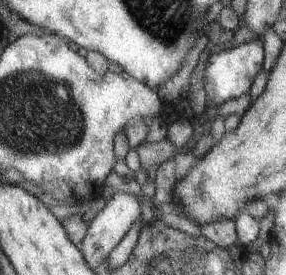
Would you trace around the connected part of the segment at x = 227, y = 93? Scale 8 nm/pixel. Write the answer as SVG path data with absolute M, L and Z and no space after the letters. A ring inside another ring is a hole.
M256 39L221 51L214 49L207 60L203 76L207 98L212 100L216 106L219 106L227 100L232 100L232 98L238 98L242 94L246 94L246 92L249 92L256 74L263 70L262 62L264 62L262 40Z

